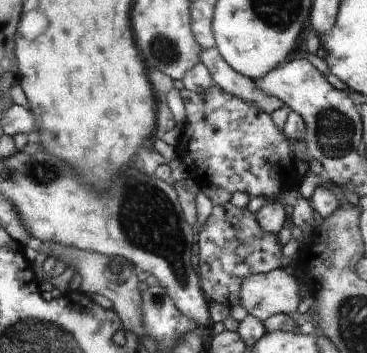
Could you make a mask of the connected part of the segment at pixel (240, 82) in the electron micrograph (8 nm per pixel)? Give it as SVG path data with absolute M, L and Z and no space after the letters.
M202 48L200 62L209 69L216 86L234 97L242 98L246 103L254 103L260 111L272 114L284 105L278 97L270 97L262 89L258 89L256 81L234 70L217 48Z

